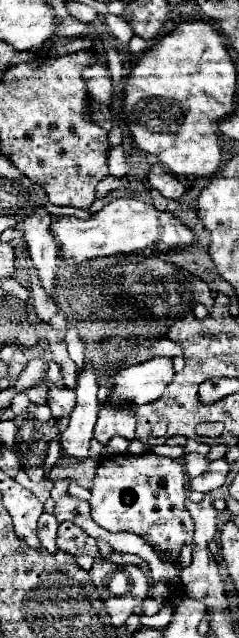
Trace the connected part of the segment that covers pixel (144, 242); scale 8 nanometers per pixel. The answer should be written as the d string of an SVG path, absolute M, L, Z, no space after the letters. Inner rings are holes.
M115 198L105 204L103 210L95 212L89 220L77 218L59 218L51 224L53 236L61 246L63 258L73 258L77 262L97 256L113 256L117 252L169 252L169 250L185 250L193 246L195 232L185 224L173 224L173 220L159 220L159 210L153 204L135 200L135 198Z

